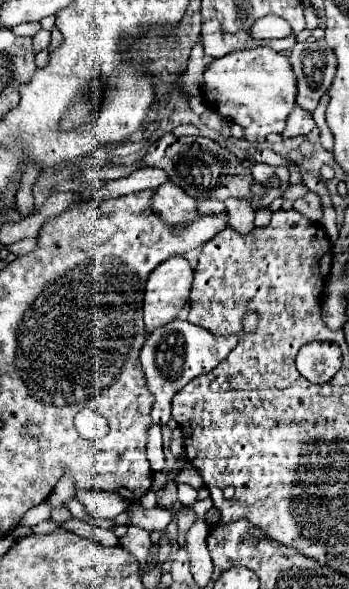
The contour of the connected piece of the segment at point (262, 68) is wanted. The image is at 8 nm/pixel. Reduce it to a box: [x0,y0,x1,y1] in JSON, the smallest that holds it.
[203,49,297,141]

